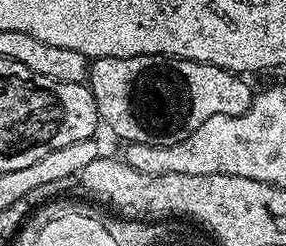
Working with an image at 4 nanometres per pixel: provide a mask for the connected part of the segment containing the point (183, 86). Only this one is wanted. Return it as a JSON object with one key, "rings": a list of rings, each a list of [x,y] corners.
{"rings":[[[99,56],[91,64],[91,87],[97,103],[97,113],[102,121],[129,144],[150,144],[166,148],[175,142],[183,142],[207,118],[238,116],[251,106],[255,92],[249,89],[244,75],[228,72],[207,62],[180,60],[174,56]]]}

